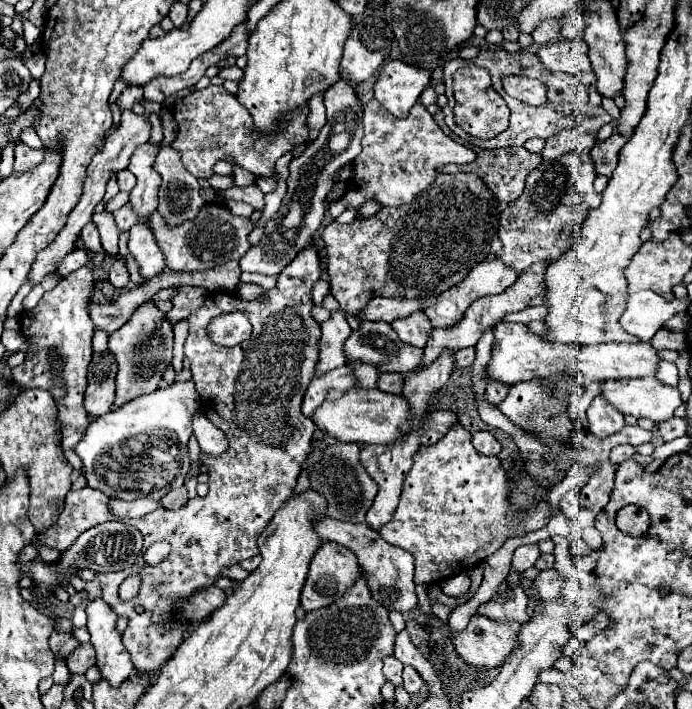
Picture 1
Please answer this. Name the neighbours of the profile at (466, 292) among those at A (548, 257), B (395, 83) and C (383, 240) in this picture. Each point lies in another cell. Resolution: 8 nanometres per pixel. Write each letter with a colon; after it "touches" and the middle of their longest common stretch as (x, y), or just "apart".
A: touches (506, 265)
B: apart
C: touches (461, 280)

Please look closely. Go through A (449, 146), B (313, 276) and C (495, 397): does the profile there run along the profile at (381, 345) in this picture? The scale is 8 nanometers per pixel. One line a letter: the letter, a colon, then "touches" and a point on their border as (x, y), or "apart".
A: apart
B: apart
C: apart

